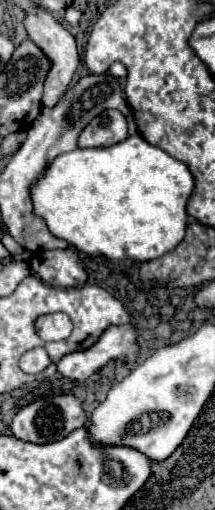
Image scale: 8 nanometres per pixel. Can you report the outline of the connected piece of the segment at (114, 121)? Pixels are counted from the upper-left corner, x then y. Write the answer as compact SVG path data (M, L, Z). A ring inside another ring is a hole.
M106 110L98 114L80 134L78 146L80 148L104 148L114 146L128 138L126 118L118 110Z

